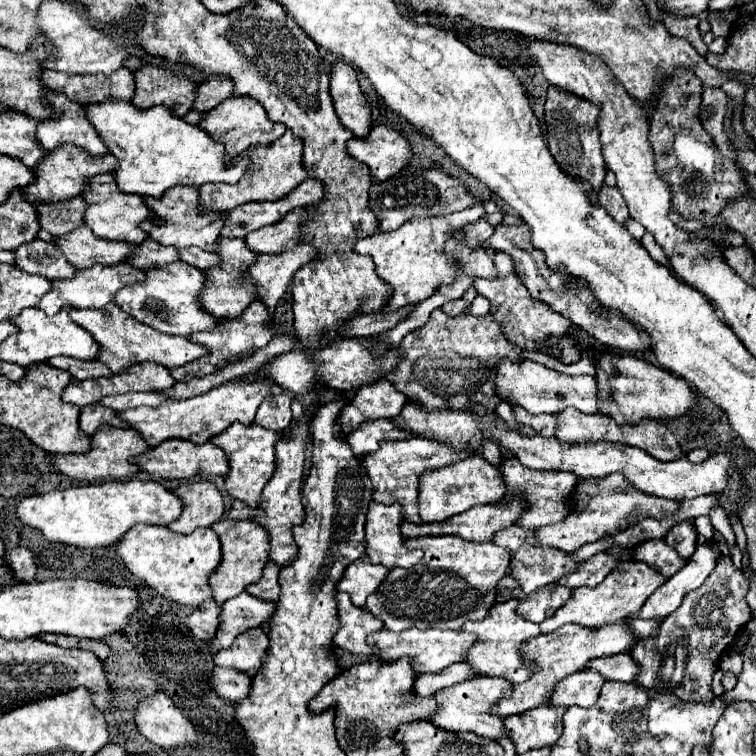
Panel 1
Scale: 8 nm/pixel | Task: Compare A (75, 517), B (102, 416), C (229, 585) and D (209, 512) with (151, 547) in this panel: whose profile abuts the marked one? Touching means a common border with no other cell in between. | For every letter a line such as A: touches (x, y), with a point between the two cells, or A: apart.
A: touches (137, 524)
B: apart
C: touches (221, 560)
D: touches (188, 533)

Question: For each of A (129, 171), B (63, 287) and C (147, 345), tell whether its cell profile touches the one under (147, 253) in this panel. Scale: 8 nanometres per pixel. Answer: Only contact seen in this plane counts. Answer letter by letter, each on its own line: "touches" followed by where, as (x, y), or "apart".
A: apart
B: touches (136, 267)
C: apart

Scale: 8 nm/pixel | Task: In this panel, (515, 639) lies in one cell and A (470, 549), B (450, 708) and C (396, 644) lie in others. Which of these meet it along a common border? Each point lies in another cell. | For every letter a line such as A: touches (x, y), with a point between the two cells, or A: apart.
A: touches (480, 619)
B: touches (498, 676)
C: touches (473, 644)

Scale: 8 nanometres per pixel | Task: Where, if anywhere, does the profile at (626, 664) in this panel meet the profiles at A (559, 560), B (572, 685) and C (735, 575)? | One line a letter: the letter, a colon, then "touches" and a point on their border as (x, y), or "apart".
A: apart
B: touches (599, 673)
C: touches (637, 663)

